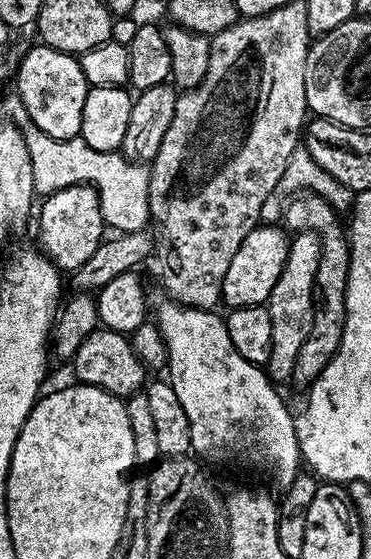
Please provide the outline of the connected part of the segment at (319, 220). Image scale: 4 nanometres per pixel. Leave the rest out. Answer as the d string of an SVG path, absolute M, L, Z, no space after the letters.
M303 192L291 197L286 206L285 225L291 231L313 230L322 240L320 264L314 277L316 301L314 303L314 326L308 332L308 340L300 347L296 356L296 368L293 381L299 382L302 388L309 387L324 372L324 368L336 356L340 348L340 340L344 336L344 320L346 319L346 289L348 288L348 272L350 271L350 243L344 226L338 223L339 215L318 194Z

